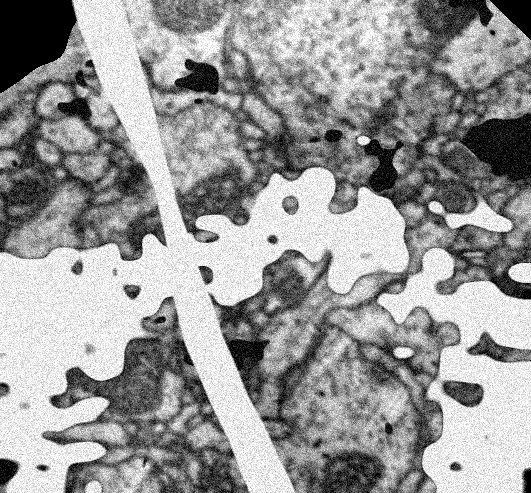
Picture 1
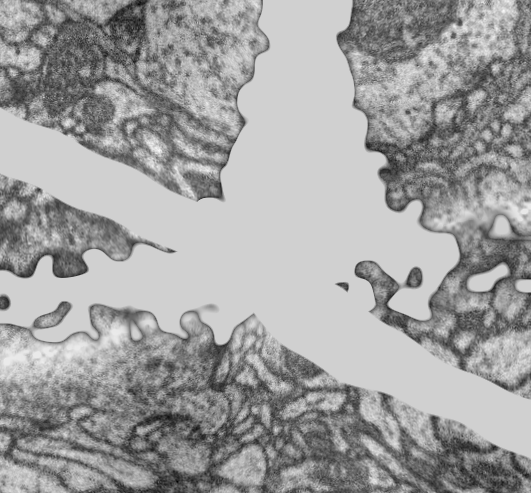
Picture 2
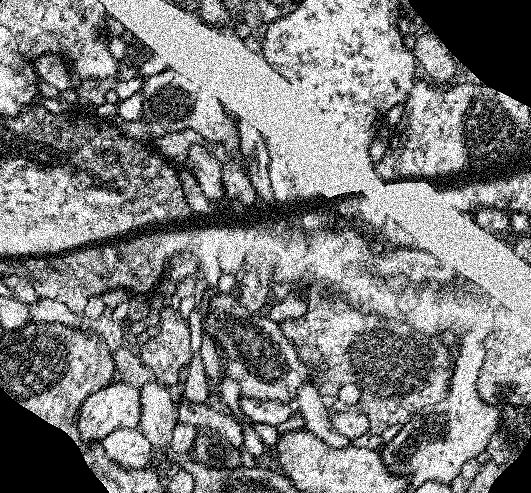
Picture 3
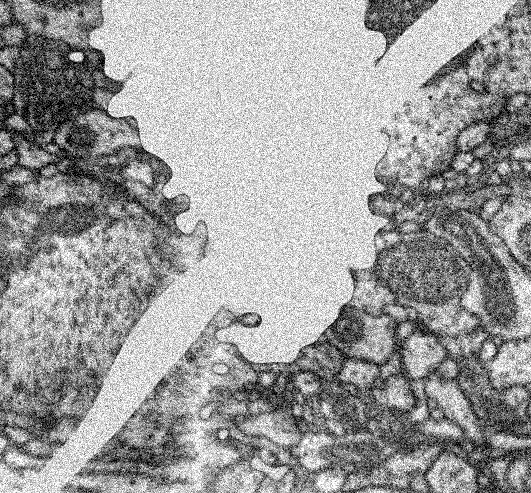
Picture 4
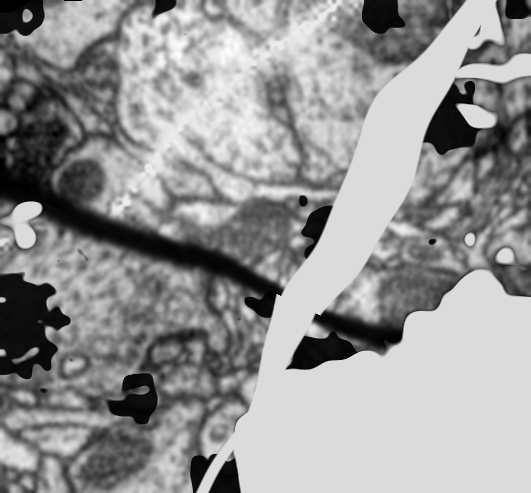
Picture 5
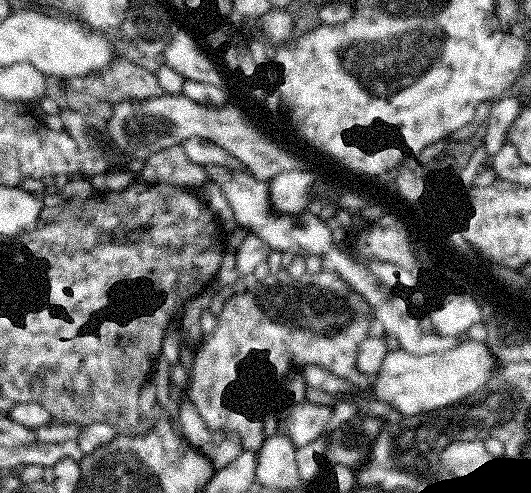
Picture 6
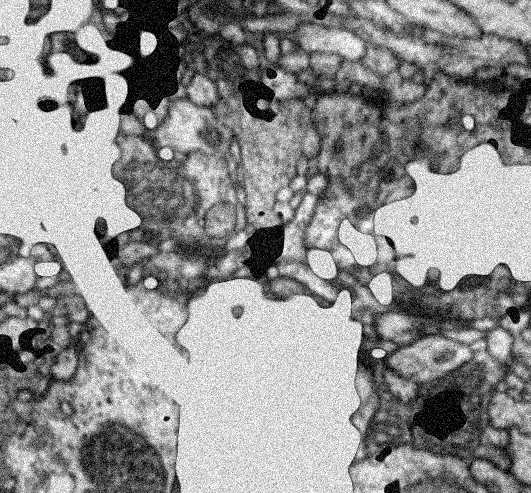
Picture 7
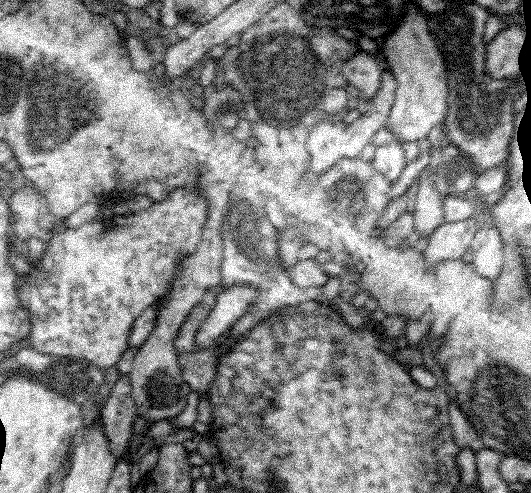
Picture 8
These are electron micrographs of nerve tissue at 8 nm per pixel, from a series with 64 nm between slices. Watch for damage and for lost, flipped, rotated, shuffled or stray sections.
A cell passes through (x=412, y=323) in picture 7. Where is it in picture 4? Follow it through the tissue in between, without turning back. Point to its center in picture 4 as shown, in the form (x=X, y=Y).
(x=138, y=171)

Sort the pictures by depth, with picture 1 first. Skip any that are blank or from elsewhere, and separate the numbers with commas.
1, 6, 8, 3, 5, 2, 4, 7

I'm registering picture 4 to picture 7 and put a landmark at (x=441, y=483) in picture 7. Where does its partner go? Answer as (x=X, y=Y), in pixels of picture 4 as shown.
(x=48, y=6)

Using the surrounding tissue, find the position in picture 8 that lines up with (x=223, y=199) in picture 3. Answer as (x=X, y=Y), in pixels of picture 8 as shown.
(x=219, y=312)

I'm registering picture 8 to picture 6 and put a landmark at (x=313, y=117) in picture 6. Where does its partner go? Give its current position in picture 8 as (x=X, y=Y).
(x=112, y=170)

